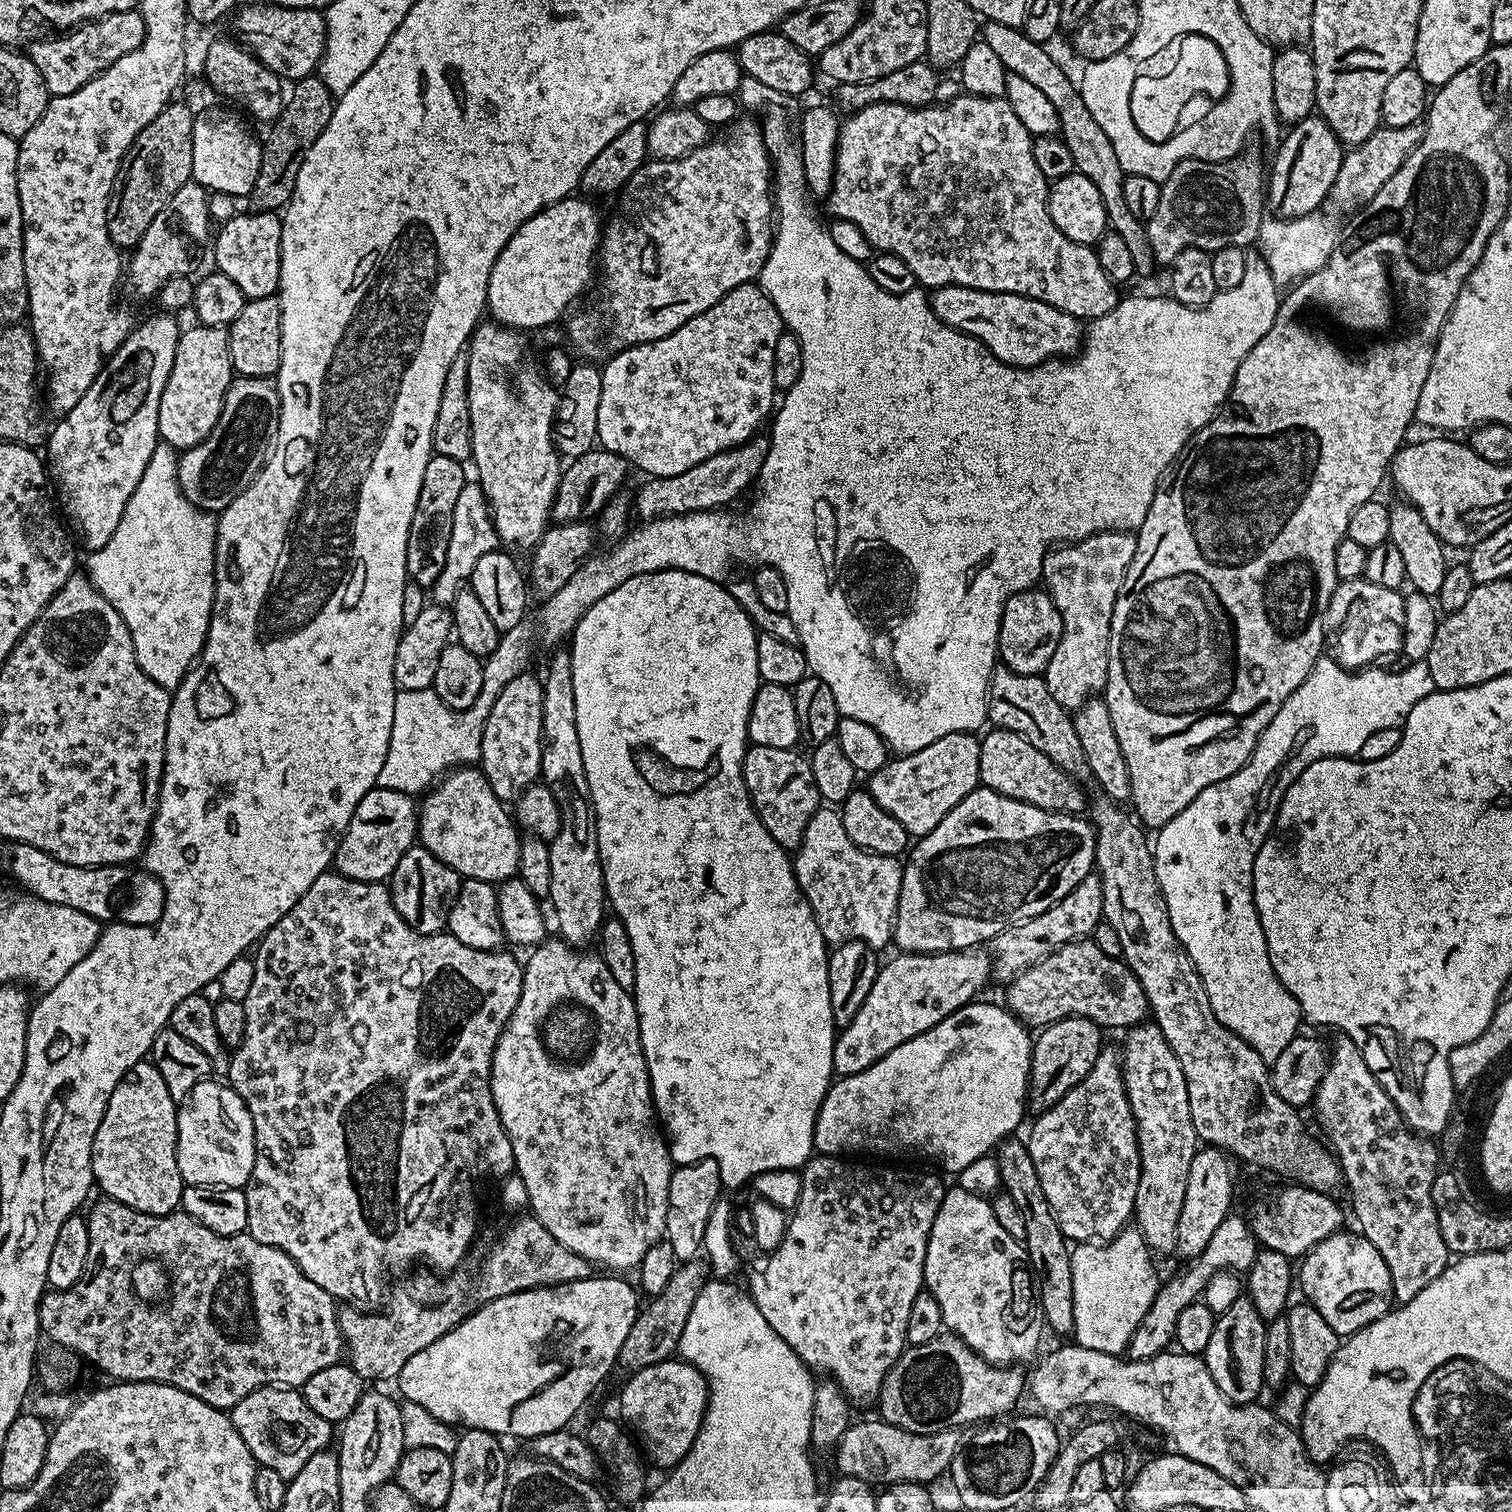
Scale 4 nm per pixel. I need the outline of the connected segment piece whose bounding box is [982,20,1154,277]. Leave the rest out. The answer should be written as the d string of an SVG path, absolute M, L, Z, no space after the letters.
M993 20L987 21L982 28L982 39L990 50L1002 62L1002 66L1014 76L1026 78L1026 82L1038 86L1050 102L1054 102L1054 110L1060 119L1059 135L1064 137L1066 146L1070 146L1070 155L1074 158L1076 171L1081 172L1094 186L1098 186L1098 194L1102 194L1102 206L1108 215L1108 228L1118 233L1126 242L1126 250L1134 258L1134 266L1142 277L1148 276L1154 269L1152 248L1148 245L1148 230L1145 221L1134 218L1130 214L1130 206L1126 206L1126 194L1124 193L1125 172L1122 166L1118 166L1118 154L1114 154L1114 146L1110 138L1106 138L1106 130L1098 126L1094 114L1090 114L1086 102L1082 102L1082 94L1075 79L1064 73L1064 68L1051 56L1045 45L1026 38L1020 28L1011 28L1005 24L999 24Z

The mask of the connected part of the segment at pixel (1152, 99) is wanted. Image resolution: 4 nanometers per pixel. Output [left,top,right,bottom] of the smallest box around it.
[1130,37,1226,142]

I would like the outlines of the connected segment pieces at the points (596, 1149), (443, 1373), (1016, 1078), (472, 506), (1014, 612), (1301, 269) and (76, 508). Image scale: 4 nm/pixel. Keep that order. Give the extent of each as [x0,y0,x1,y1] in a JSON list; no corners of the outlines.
[[492,938,674,1270],[398,1274,638,1438],[813,1003,1034,1174],[430,483,498,606],[996,590,1062,676],[1258,211,1338,286],[46,315,182,553]]

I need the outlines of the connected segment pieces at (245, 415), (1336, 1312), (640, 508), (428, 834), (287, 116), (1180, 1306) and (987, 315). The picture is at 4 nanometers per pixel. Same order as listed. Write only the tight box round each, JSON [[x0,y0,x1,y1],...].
[[176,376,280,514],[1298,1230,1394,1338],[634,434,769,522],[418,766,521,886],[250,74,334,212],[1126,1214,1258,1360],[930,284,1082,368]]

